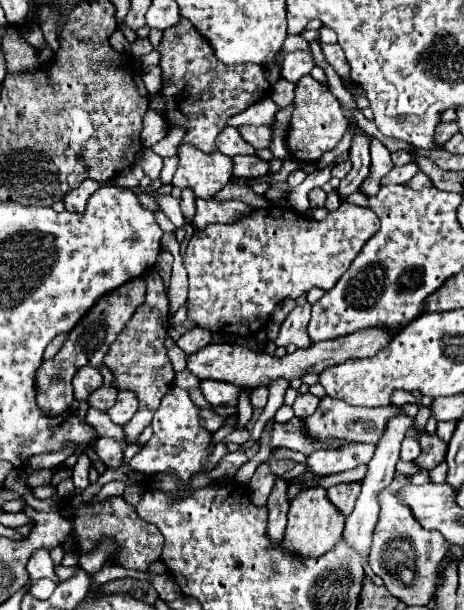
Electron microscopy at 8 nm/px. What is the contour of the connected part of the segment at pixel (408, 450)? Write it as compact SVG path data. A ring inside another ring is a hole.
M407 437L401 445L401 459L403 461L415 461L421 453L421 447L419 447L419 441L415 437Z

